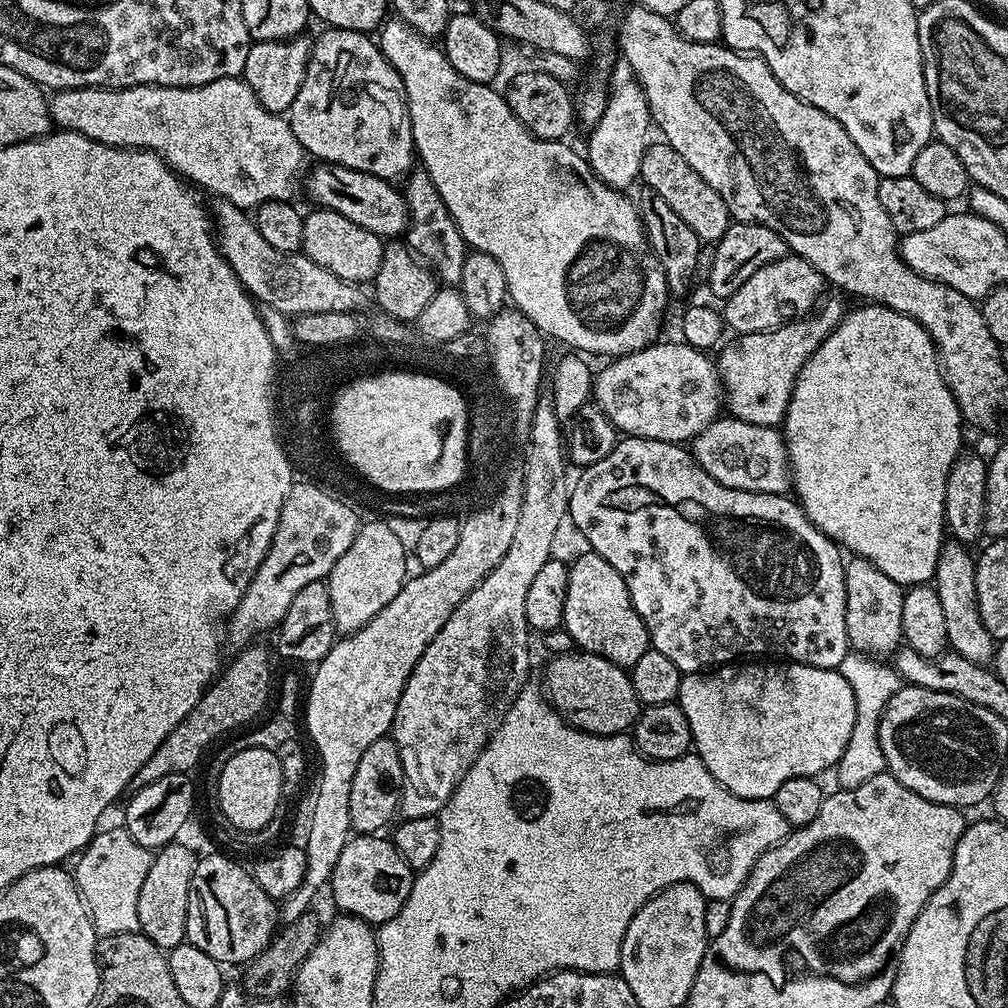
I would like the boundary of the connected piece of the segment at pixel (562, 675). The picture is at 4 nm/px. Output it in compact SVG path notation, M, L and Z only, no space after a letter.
M573 650L553 655L544 668L543 695L568 724L595 736L618 736L635 725L642 711L632 677L614 662L593 652Z

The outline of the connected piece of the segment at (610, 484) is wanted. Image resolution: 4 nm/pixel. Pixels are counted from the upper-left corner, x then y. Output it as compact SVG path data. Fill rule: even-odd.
M624 436L623 438L617 439L614 450L610 450L610 454L606 454L606 458L602 458L602 462L594 462L589 468L583 469L579 474L581 476L578 477L577 480L575 477L568 497L568 516L570 520L576 523L577 530L588 539L587 547L591 549L591 551L597 552L602 558L606 558L606 562L610 562L610 566L614 566L614 570L618 570L618 574L622 574L622 578L626 582L626 590L630 592L630 598L634 602L634 610L638 610L638 614L642 618L642 622L648 631L648 639L651 647L658 649L662 654L666 654L666 658L670 658L670 662L674 662L674 666L678 666L678 670L682 674L686 672L699 672L707 669L709 666L723 666L729 662L739 661L741 658L783 658L785 661L793 664L809 664L810 666L818 666L819 668L839 669L842 658L846 658L850 655L848 631L846 630L845 557L840 557L842 552L836 541L832 540L829 536L822 535L822 533L811 524L806 518L804 509L800 507L795 499L789 498L787 495L775 496L774 494L758 494L757 492L734 490L730 486L722 486L714 478L710 478L710 474L706 474L706 470L702 470L702 466L696 464L696 459L694 459L691 451L689 451L687 447L671 444L670 442L662 442L661 440L642 438L641 436Z

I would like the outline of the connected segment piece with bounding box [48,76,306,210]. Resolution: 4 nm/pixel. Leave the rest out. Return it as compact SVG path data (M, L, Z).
M235 76L222 78L209 84L203 84L201 88L167 88L157 84L143 84L142 86L130 86L129 88L61 88L51 93L48 109L52 115L52 123L57 129L77 132L86 138L109 144L115 148L145 148L147 152L156 152L167 162L169 168L175 170L181 177L187 178L193 185L199 186L201 189L203 189L202 187L209 188L214 194L213 197L226 199L234 206L245 210L255 210L261 204L271 200L291 201L293 199L292 195L299 188L301 191L302 188L302 177L306 172L306 167L304 168L304 160L306 161L304 147L298 142L298 138L287 119L283 115L268 112L266 106L262 106L262 102L258 102L254 90L250 90L250 86L243 78Z

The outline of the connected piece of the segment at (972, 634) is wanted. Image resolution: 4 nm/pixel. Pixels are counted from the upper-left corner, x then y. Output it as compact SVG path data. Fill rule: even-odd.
M947 539L940 548L938 565L932 579L932 587L938 594L942 614L946 619L949 647L975 664L989 665L995 652L996 641L982 625L978 614L977 587L974 581L976 562L973 553L958 540Z

